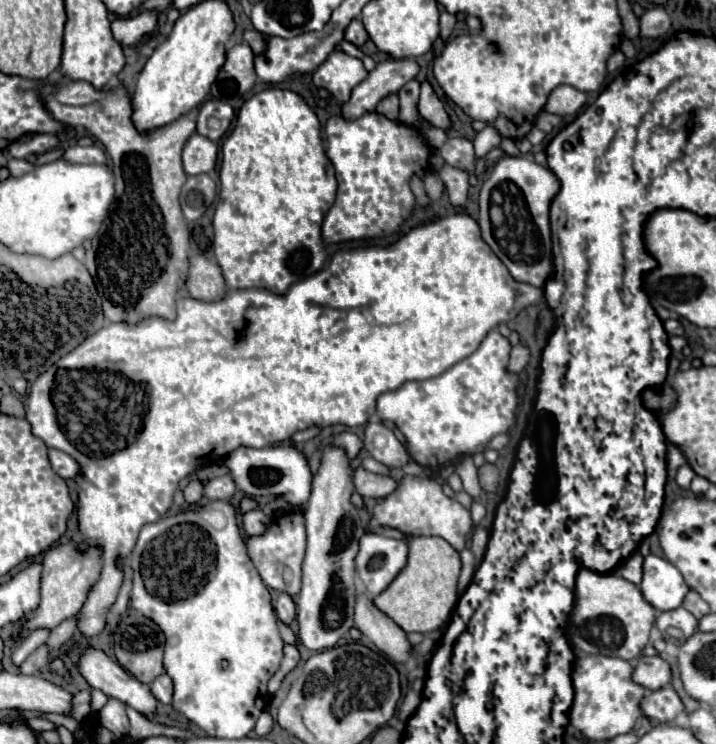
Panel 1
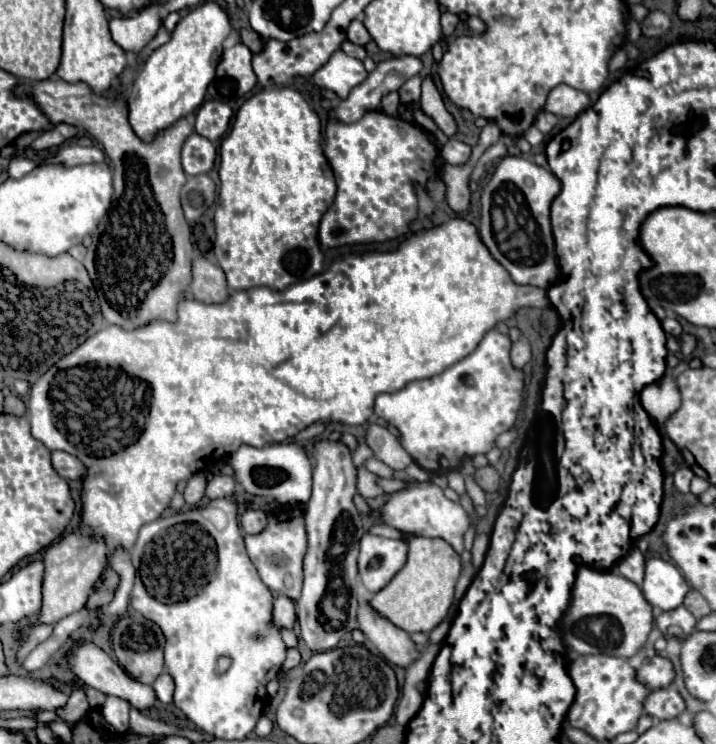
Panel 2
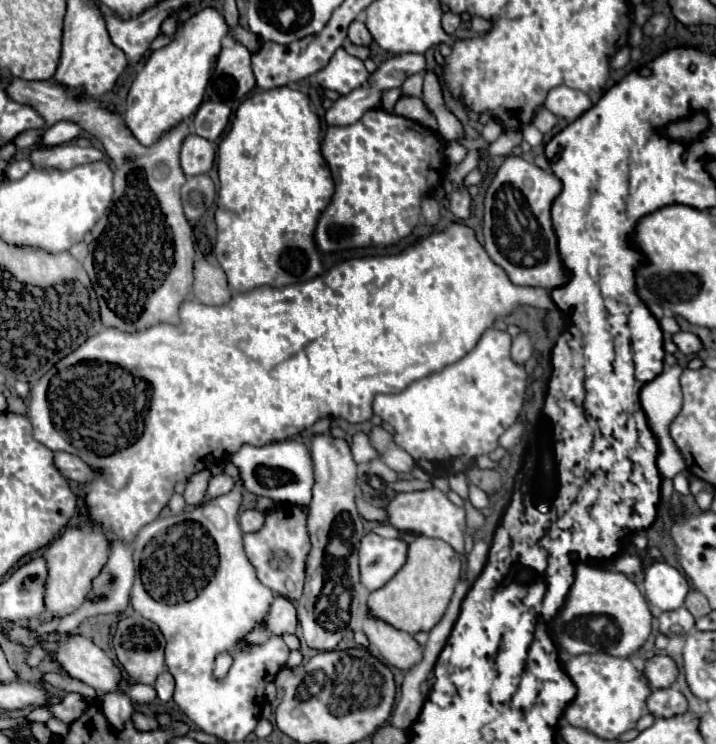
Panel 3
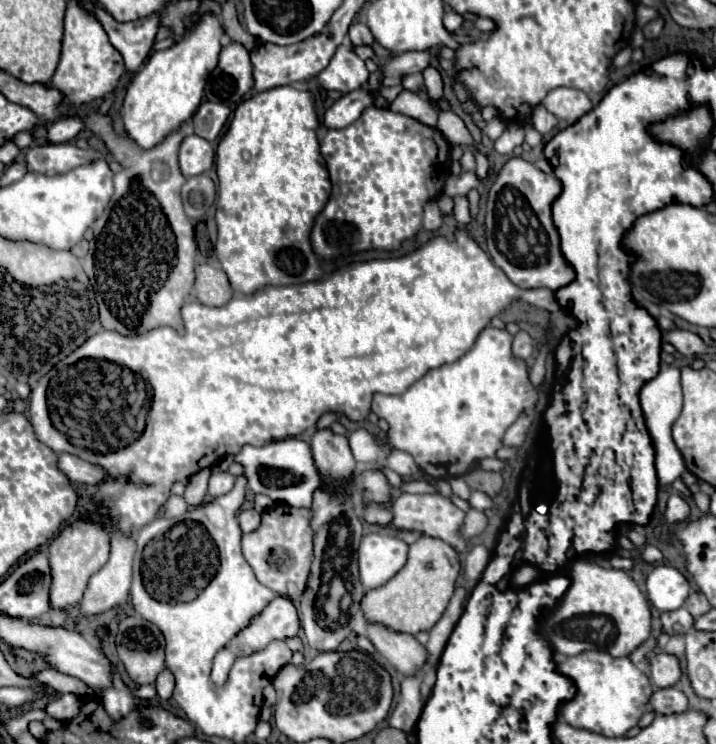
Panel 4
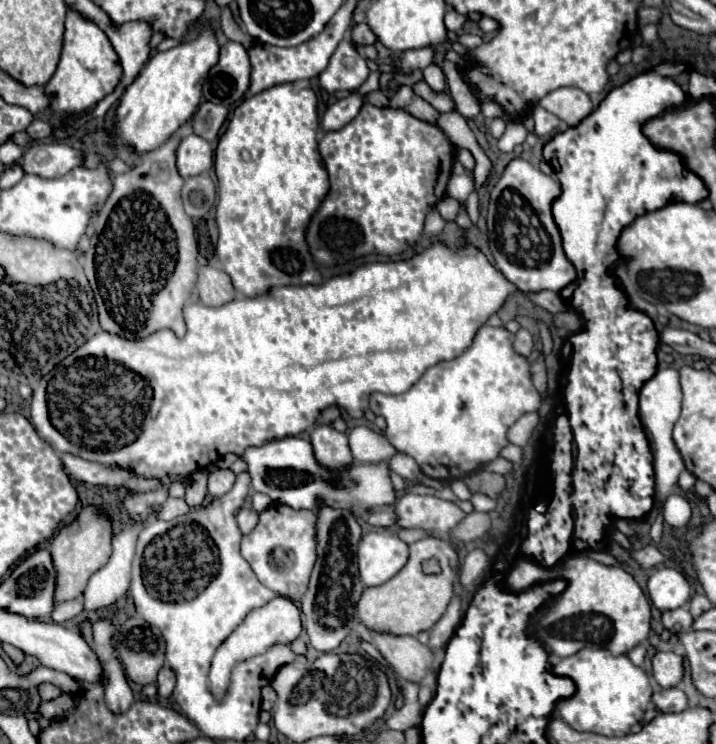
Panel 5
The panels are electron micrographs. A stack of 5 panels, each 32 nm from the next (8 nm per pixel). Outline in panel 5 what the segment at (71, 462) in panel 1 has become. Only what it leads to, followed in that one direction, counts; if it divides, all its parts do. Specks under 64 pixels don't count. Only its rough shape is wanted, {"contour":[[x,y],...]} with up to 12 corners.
{"contour":[[62,454],[64,472],[92,486],[154,490],[156,482],[136,478],[98,462]]}

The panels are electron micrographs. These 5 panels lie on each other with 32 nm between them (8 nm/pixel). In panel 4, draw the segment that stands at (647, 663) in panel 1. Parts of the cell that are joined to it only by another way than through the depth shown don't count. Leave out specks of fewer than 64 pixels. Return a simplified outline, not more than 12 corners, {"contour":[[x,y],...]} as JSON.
{"contour":[[658,652],[648,662],[648,678],[658,688],[680,678],[678,658]]}

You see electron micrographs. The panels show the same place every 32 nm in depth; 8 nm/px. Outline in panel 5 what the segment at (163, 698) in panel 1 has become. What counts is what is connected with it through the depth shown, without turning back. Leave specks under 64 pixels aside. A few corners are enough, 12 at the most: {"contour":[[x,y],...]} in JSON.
{"contour":[[170,666],[160,670],[158,694],[170,698],[176,676]]}

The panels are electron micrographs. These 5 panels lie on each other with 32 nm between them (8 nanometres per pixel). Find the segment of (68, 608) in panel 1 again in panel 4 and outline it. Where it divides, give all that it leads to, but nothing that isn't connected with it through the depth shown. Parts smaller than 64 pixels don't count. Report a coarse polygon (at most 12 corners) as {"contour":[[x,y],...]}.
{"contour":[[80,520],[48,546],[48,596],[56,610],[80,604],[108,562],[102,524]]}

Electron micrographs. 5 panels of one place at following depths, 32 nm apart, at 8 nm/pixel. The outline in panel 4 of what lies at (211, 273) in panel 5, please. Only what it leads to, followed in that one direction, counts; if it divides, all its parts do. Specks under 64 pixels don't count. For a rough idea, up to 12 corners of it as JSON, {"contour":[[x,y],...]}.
{"contour":[[196,266],[196,298],[224,306],[234,296],[224,270]]}

